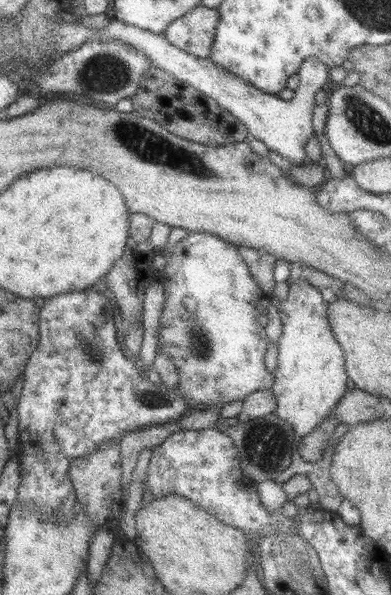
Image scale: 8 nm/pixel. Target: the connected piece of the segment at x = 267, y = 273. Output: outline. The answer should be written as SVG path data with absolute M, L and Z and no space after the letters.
M236 247L236 249L249 270L249 276L253 276L265 296L269 296L275 284L273 268L277 259L261 249L251 247Z

